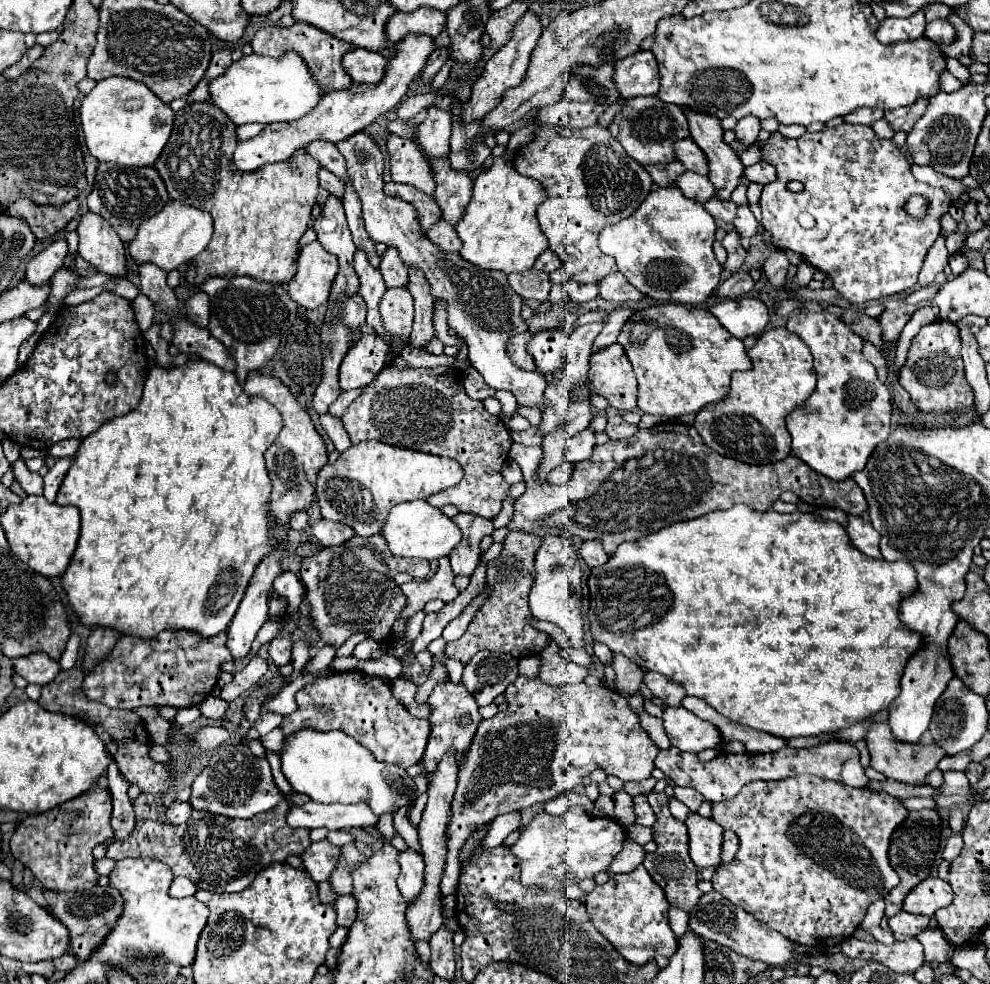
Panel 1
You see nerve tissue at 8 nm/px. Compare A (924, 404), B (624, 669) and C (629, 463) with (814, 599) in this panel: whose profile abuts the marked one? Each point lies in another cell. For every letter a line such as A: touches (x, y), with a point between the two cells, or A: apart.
A: apart
B: touches (630, 659)
C: touches (690, 519)

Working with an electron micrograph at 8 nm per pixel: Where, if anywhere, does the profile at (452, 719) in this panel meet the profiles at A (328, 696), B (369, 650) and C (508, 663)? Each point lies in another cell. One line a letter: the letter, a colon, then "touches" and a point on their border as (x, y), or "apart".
A: touches (427, 738)
B: apart
C: touches (470, 694)

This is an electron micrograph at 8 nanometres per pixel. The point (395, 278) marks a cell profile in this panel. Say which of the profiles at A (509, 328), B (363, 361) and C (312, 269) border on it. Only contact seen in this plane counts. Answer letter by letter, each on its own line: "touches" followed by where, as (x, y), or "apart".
A: touches (398, 254)
B: apart
C: apart

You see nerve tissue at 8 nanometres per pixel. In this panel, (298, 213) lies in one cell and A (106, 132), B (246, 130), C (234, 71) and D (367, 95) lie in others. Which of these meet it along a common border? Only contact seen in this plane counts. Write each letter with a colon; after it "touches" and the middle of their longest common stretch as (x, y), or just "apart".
A: touches (167, 140)
B: touches (236, 134)
C: touches (223, 111)
D: touches (261, 166)

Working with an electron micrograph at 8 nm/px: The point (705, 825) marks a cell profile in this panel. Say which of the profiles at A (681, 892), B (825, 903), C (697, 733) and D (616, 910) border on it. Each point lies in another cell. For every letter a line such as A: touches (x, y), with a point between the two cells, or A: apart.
A: touches (688, 847)
B: touches (717, 822)
C: apart
D: apart

